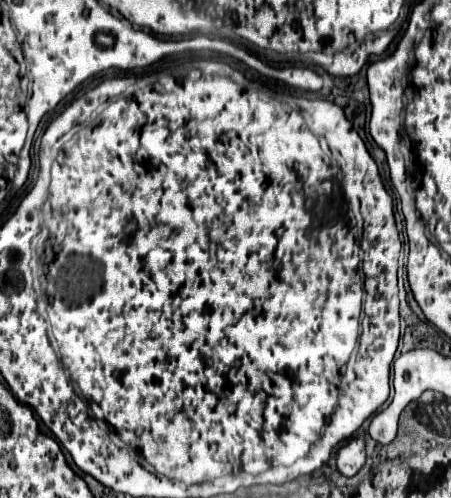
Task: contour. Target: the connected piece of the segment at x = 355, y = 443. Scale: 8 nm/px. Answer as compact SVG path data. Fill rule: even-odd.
M364 437L348 441L338 451L338 471L344 473L346 477L356 475L362 469L364 463L366 463L366 443L364 443Z

